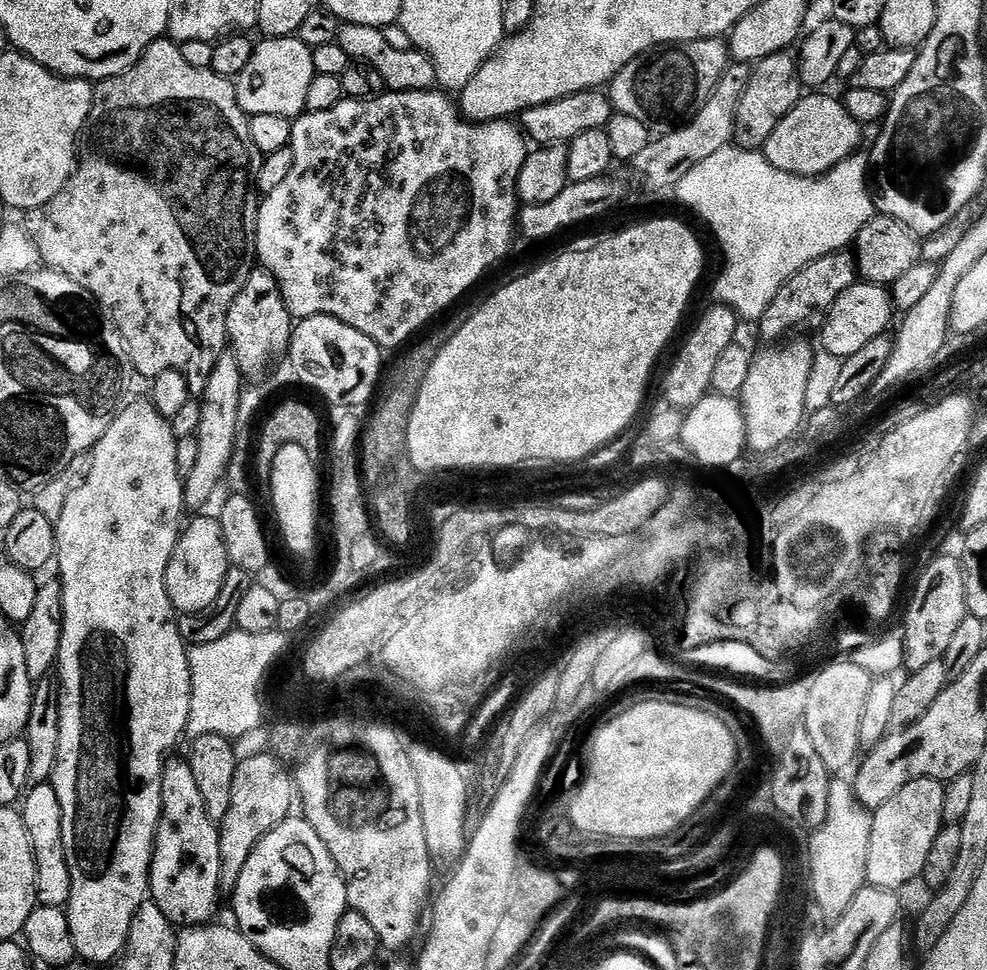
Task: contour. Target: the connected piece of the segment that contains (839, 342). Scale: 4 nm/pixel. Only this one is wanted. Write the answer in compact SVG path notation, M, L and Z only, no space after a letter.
M857 282L850 286L850 290L842 290L838 294L834 304L830 306L827 316L819 325L820 344L832 356L837 356L837 361L849 360L858 350L874 338L885 335L889 331L888 323L892 320L894 305L890 297L890 292L883 284L869 284L867 282Z

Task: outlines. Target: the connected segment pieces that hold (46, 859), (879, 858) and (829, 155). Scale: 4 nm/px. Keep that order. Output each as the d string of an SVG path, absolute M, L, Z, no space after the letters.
M51 783L32 784L22 797L22 815L24 825L30 834L32 849L36 851L36 898L43 907L64 908L70 898L72 879L70 870L66 866L66 850L62 846L62 802L58 802L58 794L53 790Z
M918 778L890 802L872 812L873 830L870 837L867 883L873 888L891 888L901 890L911 880L919 881L924 874L926 857L934 847L934 838L938 838L941 828L945 827L942 814L944 784L930 778Z
M808 94L801 98L778 126L762 149L772 165L778 170L786 170L789 176L822 176L831 168L837 168L843 160L857 151L860 144L862 125L846 110L839 99L832 96Z

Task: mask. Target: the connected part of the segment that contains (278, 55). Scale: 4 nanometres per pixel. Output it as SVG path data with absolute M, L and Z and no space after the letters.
M296 36L264 38L253 47L250 63L240 76L235 77L238 106L251 118L258 114L282 114L295 118L306 109L306 93L310 82L317 76L312 49Z

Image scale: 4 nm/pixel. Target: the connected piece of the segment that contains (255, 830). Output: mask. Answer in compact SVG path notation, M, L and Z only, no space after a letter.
M271 754L248 756L237 763L234 770L234 790L230 790L230 810L219 825L220 830L220 891L230 894L242 878L246 858L254 846L270 830L293 815L294 780L289 769Z

